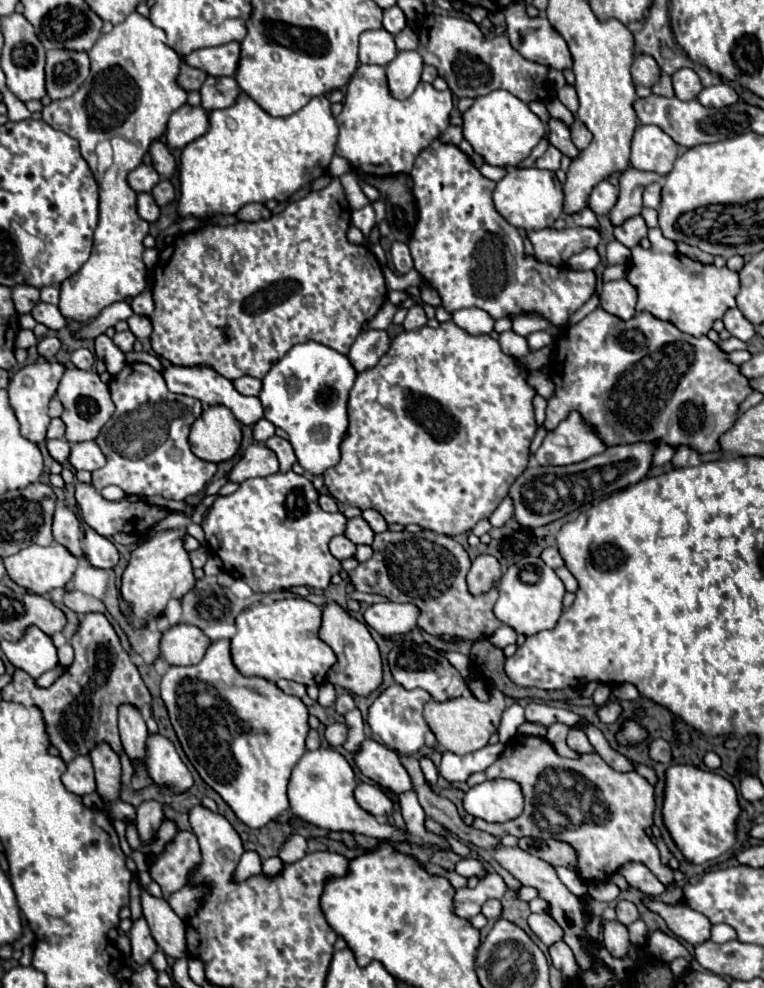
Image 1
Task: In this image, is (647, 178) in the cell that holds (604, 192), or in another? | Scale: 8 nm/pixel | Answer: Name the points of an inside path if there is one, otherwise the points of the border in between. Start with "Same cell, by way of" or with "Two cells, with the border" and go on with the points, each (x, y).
Two cells, with the border (609, 216), (612, 207), (616, 205), (617, 198), (619, 197), (618, 188)

